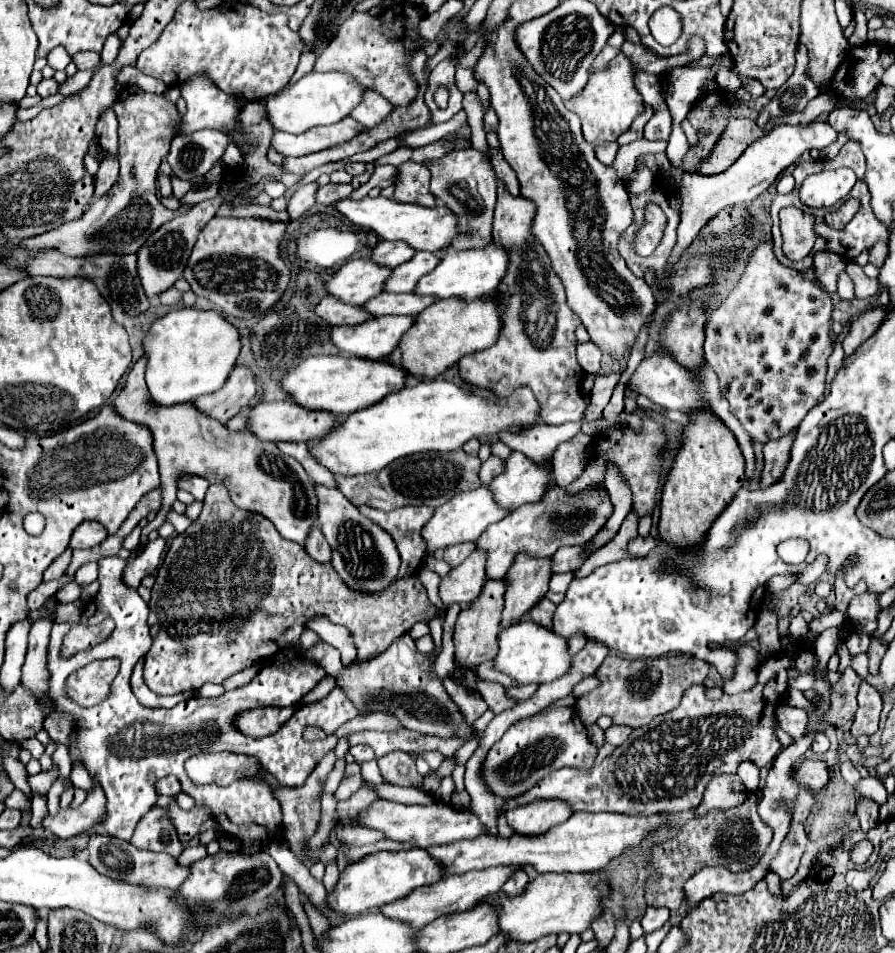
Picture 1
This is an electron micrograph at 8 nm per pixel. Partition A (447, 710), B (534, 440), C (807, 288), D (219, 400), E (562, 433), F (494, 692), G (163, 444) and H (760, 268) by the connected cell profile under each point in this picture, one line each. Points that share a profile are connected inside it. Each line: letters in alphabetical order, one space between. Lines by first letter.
A
B E
C H
D
F
G

